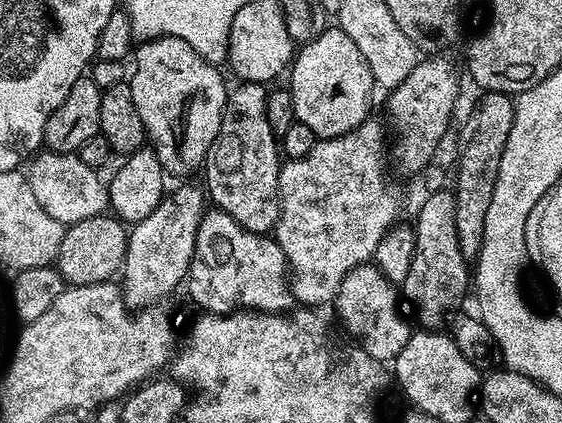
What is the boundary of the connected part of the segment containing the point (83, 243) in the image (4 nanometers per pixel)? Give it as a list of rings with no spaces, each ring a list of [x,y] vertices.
[[[103,213],[94,218],[85,218],[66,227],[54,265],[63,282],[69,286],[109,282],[117,276],[126,259],[128,239],[127,226],[114,215]]]

